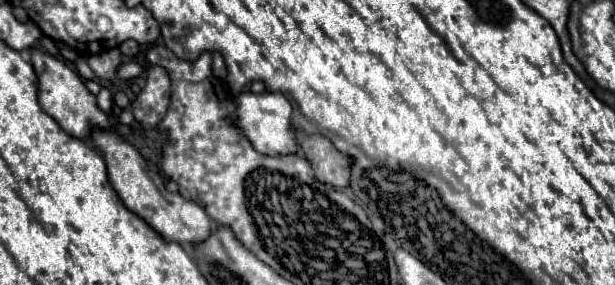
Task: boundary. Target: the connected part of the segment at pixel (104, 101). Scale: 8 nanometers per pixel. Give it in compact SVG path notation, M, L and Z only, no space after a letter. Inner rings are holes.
M101 88L101 92L97 94L97 106L107 114L113 112L113 98L111 98L111 92L107 88Z

